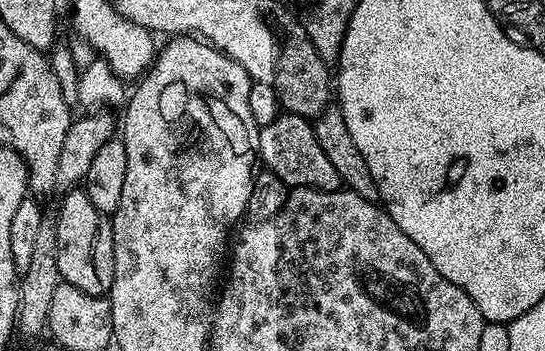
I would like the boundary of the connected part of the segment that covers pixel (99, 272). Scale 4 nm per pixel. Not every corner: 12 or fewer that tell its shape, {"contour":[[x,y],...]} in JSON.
{"contour":[[84,188],[55,210],[61,281],[91,296],[115,280],[110,215]]}

